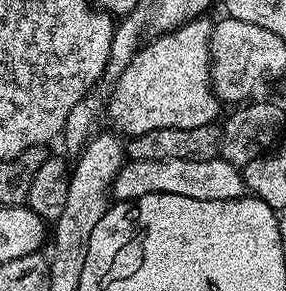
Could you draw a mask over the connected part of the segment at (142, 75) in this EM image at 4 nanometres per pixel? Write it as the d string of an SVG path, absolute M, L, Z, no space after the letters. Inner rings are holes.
M190 19L176 31L156 34L152 43L140 46L133 61L114 80L111 100L105 103L106 118L111 118L116 132L134 137L153 129L197 129L218 120L221 104L211 87L213 23L209 20Z

